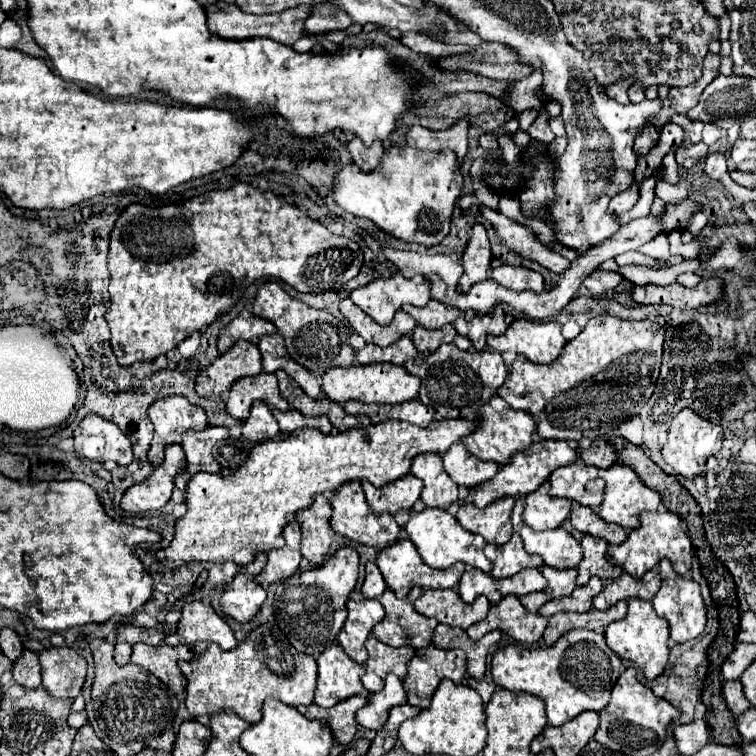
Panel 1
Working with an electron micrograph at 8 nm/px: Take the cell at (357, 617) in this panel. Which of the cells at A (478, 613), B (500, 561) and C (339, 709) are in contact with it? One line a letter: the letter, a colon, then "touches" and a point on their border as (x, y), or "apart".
A: apart
B: apart
C: apart

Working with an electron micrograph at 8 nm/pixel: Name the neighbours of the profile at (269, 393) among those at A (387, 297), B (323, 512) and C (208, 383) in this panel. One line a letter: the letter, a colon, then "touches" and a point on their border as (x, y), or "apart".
A: apart
B: apart
C: touches (241, 377)

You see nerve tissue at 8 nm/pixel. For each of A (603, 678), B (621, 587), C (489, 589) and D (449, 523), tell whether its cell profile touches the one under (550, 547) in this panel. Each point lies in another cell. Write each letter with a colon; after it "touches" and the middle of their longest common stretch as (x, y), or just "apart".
A: apart
B: apart
C: apart
D: apart

